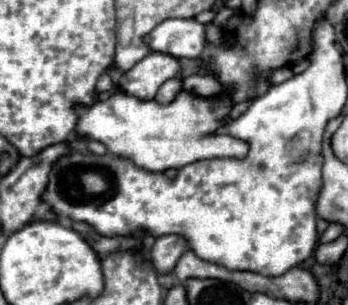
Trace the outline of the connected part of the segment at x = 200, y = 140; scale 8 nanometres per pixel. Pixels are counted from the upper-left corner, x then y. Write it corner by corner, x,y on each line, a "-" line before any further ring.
179,91
171,103
139,101
125,93
113,93
107,99
95,99
91,105
75,105
75,135
101,141
113,155
125,155
147,171
181,169
189,163
213,157
241,159
247,143
229,135
215,135
215,129
227,121
231,103
227,97
205,99
189,91

